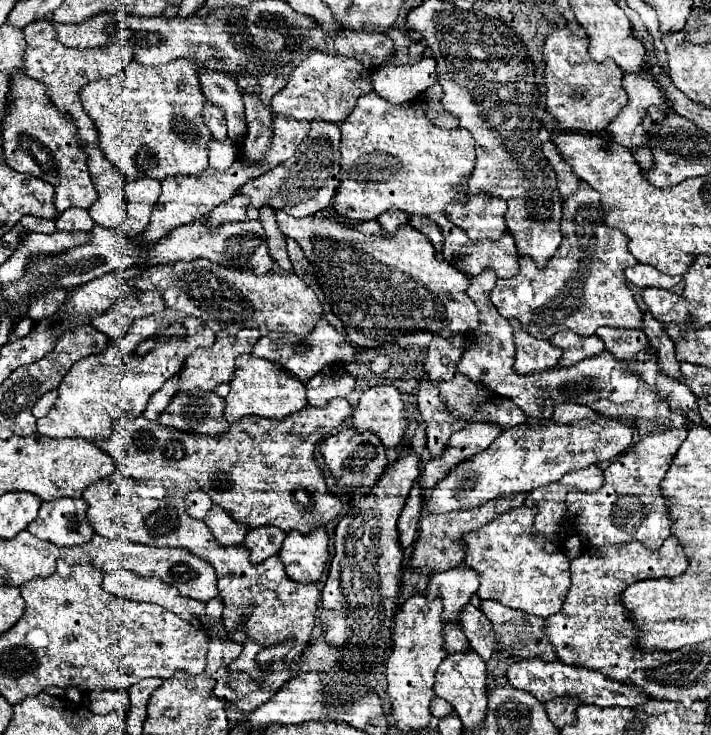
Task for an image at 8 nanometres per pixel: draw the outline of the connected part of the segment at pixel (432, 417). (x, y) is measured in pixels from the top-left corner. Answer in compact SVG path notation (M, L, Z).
M423 378L419 386L419 412L427 424L427 450L431 452L431 456L443 454L447 448L449 436L461 430L465 424L469 424L453 418L445 410L447 408L441 402L439 390L429 380Z

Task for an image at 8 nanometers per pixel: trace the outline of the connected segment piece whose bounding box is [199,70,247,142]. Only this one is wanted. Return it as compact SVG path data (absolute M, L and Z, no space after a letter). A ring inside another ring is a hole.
M201 70L199 80L207 100L223 108L227 118L227 128L229 128L227 136L233 142L239 142L245 136L247 126L243 118L245 106L243 106L237 82L231 76L225 76L223 72L211 72L211 70Z

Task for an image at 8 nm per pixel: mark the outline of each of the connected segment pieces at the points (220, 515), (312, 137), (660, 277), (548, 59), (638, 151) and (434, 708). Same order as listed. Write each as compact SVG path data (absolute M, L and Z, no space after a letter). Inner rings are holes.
M213 506L209 510L209 514L205 516L205 524L211 530L211 534L215 536L215 540L223 546L241 544L245 534L249 532L247 524L241 524L241 522L233 520L227 512L223 512L221 506Z
M313 120L309 136L299 144L295 156L291 156L285 164L279 164L267 174L249 180L239 192L251 198L247 208L247 220L259 218L259 208L269 204L275 210L285 210L295 218L313 216L331 204L331 198L339 186L341 168L339 168L339 126L331 122Z
M635 264L633 268L627 268L625 276L631 284L635 284L639 288L663 288L663 290L671 290L675 284L679 284L683 280L681 276L661 274L659 270L645 266L645 264Z
M555 30L543 48L545 82L547 82L547 110L563 126L563 130L599 132L605 130L627 104L627 92L621 86L623 70L613 60L595 62L587 52L587 36L575 36L567 30ZM577 92L585 92L583 98Z
M639 144L639 146L633 146L633 148L631 148L631 152L633 152L633 156L635 156L637 164L639 164L643 170L649 170L649 168L653 166L653 156L651 156L649 146Z
M435 696L435 698L433 698L433 704L431 704L431 714L433 714L435 718L445 718L445 716L449 716L451 712L453 712L453 706L451 706L449 702L441 700L439 696Z

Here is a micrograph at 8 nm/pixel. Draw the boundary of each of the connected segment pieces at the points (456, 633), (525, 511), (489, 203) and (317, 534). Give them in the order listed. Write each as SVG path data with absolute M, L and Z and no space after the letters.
M445 624L443 636L445 636L445 650L447 650L447 654L463 652L463 650L469 648L469 640L465 638L461 626L457 626L457 624Z
M523 504L521 508L511 508L509 512L505 512L505 516L497 516L497 520L491 520L489 524L485 524L485 528L467 532L463 540L465 560L461 560L461 566L473 568L479 574L479 600L497 600L503 606L547 618L561 610L561 600L565 600L565 592L569 590L569 560L561 546L545 540L541 532L533 532L535 514L535 508Z
M467 180L461 182L461 188L457 188L461 194L469 198L467 204L449 204L445 208L445 216L455 224L461 226L469 240L477 242L481 238L492 241L505 236L505 200L499 196L489 196L487 192L471 194Z
M317 528L309 536L301 536L295 530L289 532L283 540L279 558L285 566L285 574L293 582L319 582L329 558L329 542L325 528Z

